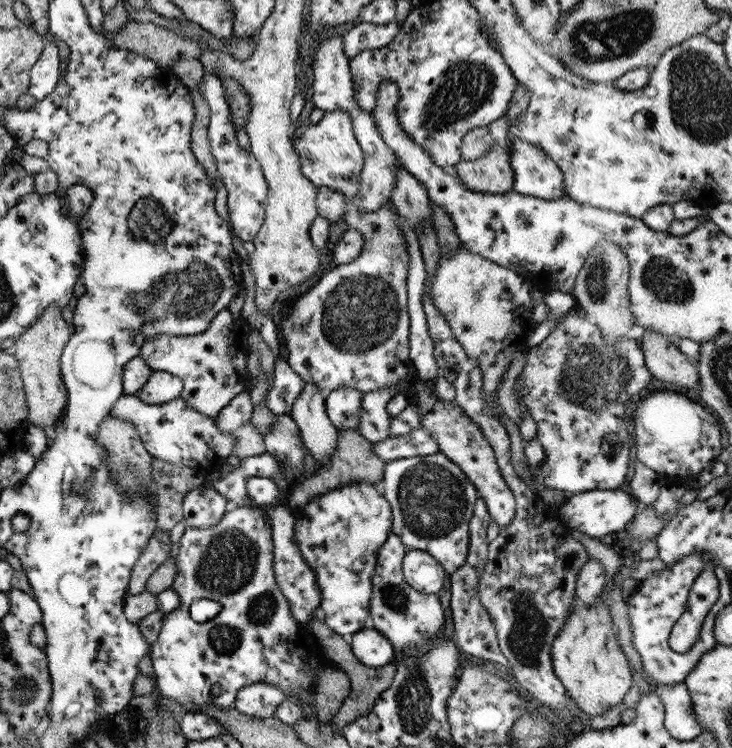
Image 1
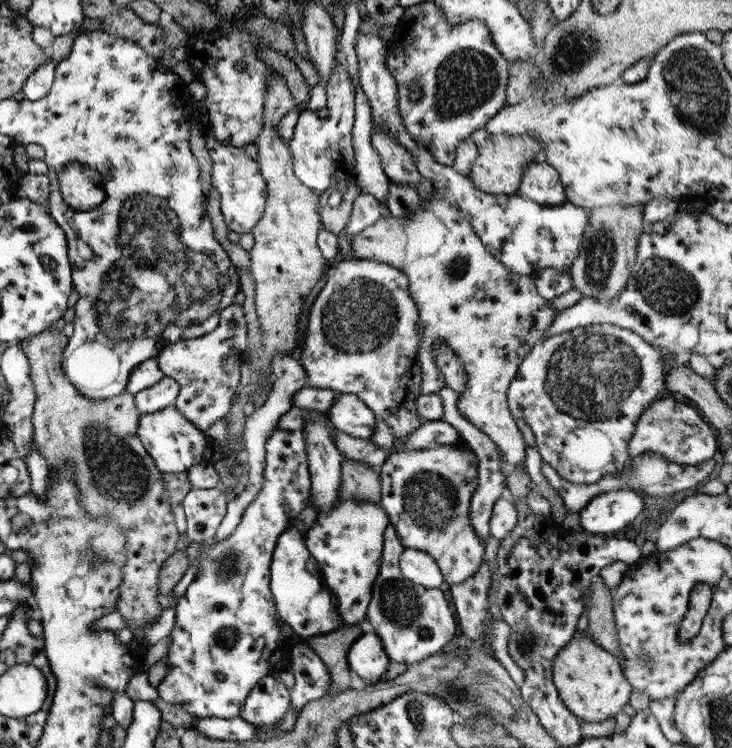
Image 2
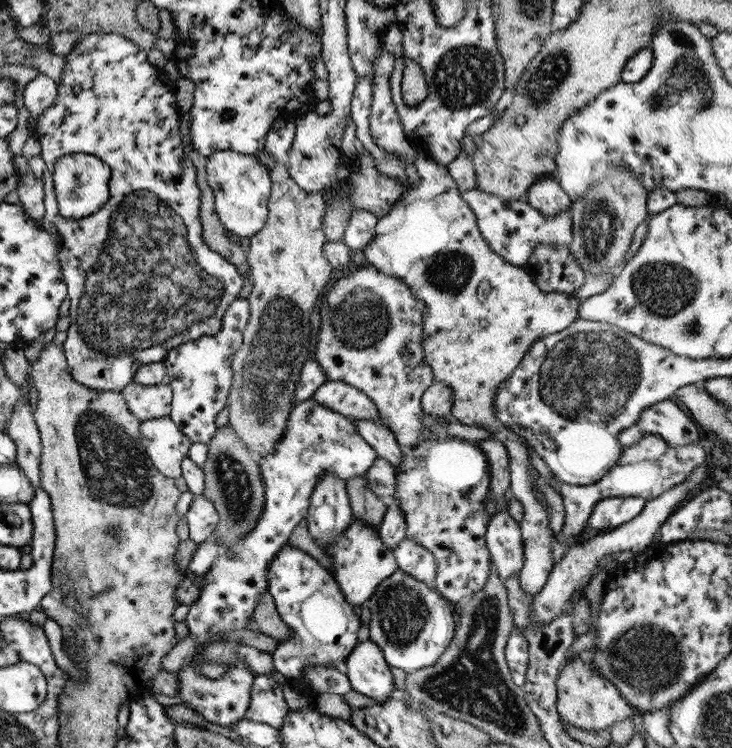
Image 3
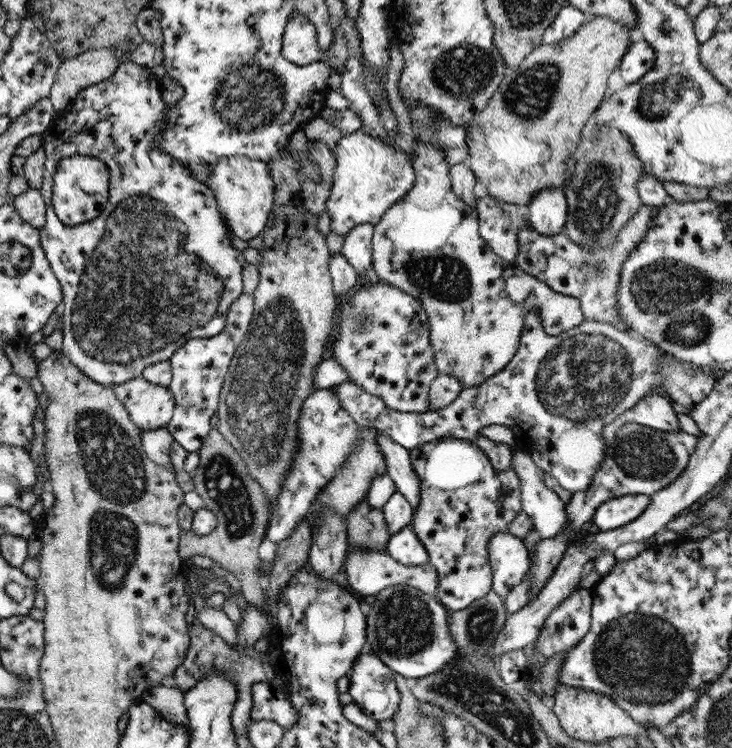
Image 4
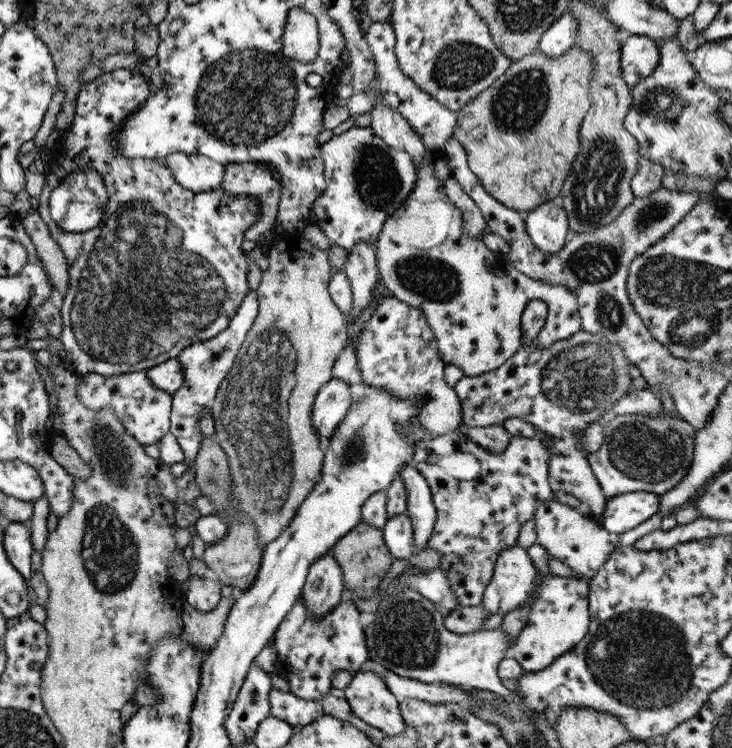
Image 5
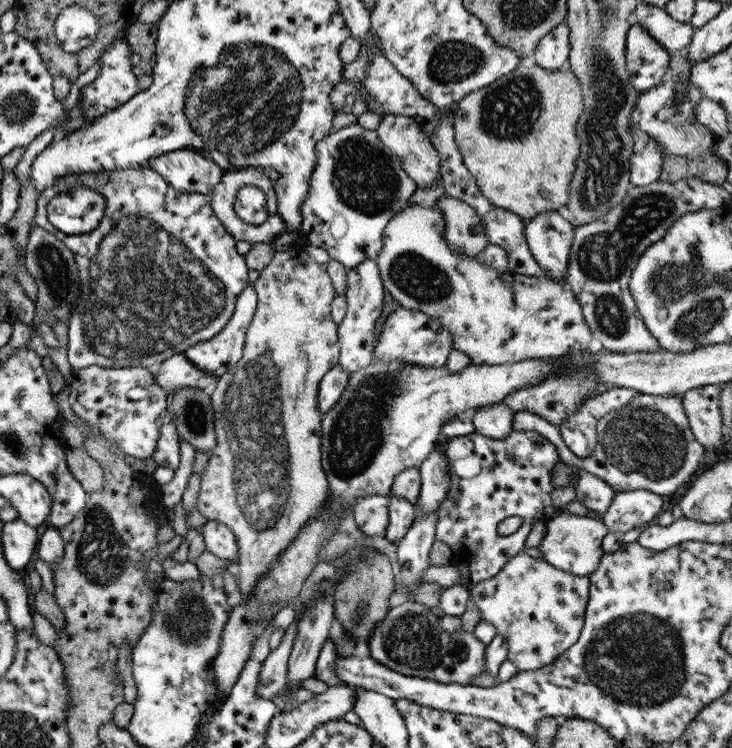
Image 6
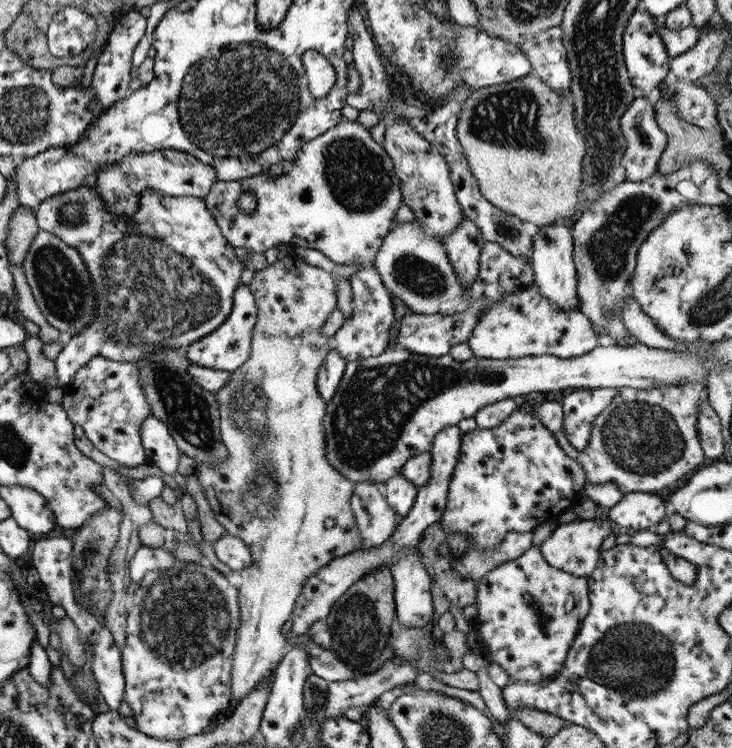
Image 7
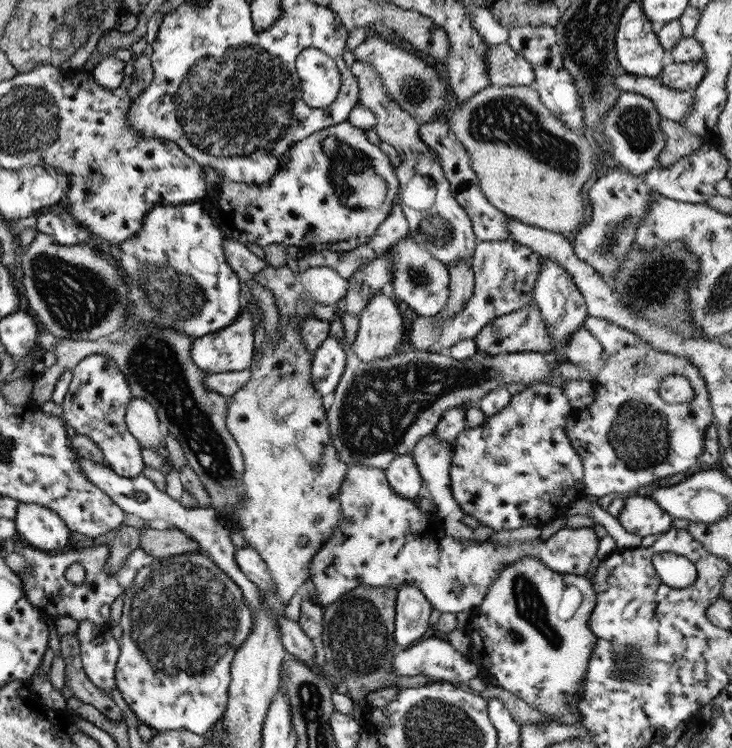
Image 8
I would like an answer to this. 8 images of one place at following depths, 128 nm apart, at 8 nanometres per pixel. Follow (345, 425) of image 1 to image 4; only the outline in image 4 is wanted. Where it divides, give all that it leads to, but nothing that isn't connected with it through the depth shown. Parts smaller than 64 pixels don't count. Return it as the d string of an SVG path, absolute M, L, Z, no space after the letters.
M380 433L377 445L381 455L385 457L387 476L393 480L395 490L411 504L412 510L419 504L419 479L413 473L408 449L389 440L389 436Z

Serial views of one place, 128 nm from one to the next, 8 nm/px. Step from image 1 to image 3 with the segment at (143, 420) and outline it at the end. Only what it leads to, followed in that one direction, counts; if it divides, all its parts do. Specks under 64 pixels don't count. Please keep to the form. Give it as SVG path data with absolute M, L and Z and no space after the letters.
M162 417L154 420L147 420L139 426L139 436L146 454L152 462L153 468L156 468L161 474L174 479L180 476L181 459L187 456L191 442L187 436L183 436L177 429L177 426L168 417Z

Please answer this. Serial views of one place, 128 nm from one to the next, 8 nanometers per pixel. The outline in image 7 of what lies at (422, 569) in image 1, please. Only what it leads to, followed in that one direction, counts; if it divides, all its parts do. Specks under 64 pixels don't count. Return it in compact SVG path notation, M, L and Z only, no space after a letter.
M401 470L389 477L382 485L387 504L397 515L401 515L401 518L411 510L417 489L418 487L405 479Z

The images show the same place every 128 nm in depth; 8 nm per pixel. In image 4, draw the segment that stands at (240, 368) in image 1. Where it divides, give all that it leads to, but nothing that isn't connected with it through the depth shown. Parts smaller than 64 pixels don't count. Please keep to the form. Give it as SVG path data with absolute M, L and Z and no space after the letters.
M241 294L231 303L228 312L224 315L226 324L221 332L209 338L189 340L169 358L171 380L167 388L172 392L174 407L172 418L166 425L166 432L171 434L173 440L188 453L198 451L203 438L212 429L209 420L217 410L221 383L225 380L235 350L247 332L253 317L253 308L252 296Z

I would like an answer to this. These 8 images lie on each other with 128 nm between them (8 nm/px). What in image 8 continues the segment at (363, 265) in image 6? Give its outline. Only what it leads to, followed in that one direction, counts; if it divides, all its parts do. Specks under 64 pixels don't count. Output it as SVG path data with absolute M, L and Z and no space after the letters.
M380 291L370 299L368 306L358 317L358 330L355 332L351 349L360 362L371 363L397 354L405 334L407 333L398 307Z

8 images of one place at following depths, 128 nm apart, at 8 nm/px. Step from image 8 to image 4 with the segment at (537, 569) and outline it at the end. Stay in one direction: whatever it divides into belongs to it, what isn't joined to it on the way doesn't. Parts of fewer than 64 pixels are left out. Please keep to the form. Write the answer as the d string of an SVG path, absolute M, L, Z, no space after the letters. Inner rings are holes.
M509 530L491 536L487 544L487 560L492 575L490 590L499 598L506 597L523 580L530 568L525 545L522 540L509 534ZM573 589L565 599L561 599L557 603L557 607L553 607L549 615L545 615L541 629L537 631L537 637L533 639L531 644L524 647L525 660L527 660L527 671L533 668L539 668L551 656L555 656L557 652L566 652L572 649L585 636L590 627L591 612L591 593L588 589Z

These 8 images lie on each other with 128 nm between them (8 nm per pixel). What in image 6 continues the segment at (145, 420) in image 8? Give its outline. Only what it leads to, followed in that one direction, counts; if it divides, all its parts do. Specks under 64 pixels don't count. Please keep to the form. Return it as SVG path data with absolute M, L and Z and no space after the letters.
M172 423L163 424L159 428L157 442L151 460L157 463L157 467L171 468L177 470L180 460L180 439L174 430Z

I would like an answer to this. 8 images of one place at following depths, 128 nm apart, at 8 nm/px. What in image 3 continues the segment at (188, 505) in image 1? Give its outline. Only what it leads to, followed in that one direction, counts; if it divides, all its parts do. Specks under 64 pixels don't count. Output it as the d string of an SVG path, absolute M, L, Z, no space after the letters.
M201 494L193 496L193 502L189 504L184 516L188 527L188 538L198 543L211 536L217 526L217 510Z

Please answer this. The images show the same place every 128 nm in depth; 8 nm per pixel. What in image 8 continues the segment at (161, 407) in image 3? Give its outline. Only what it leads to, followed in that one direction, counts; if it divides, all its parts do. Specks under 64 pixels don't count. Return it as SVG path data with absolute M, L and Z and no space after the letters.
M85 356L71 369L71 382L60 404L63 417L75 434L83 434L101 450L107 466L123 478L141 475L141 446L129 434L124 424L127 403L131 401L131 390L119 368L105 356Z

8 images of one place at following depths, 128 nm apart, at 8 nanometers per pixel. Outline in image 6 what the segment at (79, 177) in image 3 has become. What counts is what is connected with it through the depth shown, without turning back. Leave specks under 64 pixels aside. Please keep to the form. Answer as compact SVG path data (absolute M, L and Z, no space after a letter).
M85 186L59 192L46 206L47 220L66 235L93 230L99 224L104 210L103 196Z

